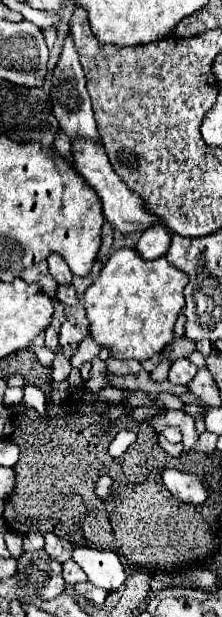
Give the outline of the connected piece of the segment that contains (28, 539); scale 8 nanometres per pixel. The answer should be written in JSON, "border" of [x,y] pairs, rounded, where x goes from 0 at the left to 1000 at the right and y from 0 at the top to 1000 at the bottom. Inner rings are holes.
{"border":[[[126,864],[108,870],[108,893],[144,893],[144,890],[180,890],[198,887],[198,870],[171,864]]]}

